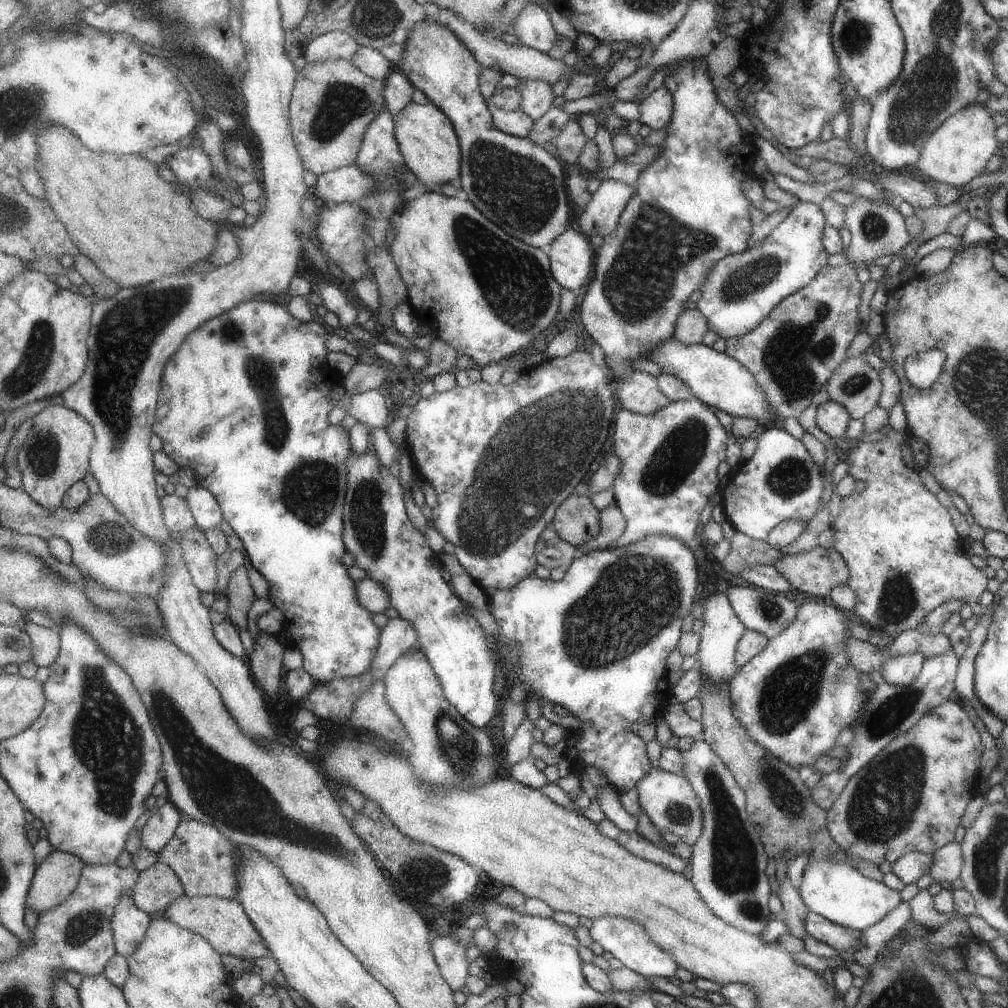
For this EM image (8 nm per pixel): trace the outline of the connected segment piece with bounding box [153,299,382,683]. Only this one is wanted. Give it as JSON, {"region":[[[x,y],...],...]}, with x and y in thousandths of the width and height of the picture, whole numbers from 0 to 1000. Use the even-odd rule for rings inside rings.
{"region":[[[265,298],[241,299],[239,303],[216,314],[210,315],[188,331],[178,346],[169,355],[170,359],[164,363],[158,390],[157,406],[155,407],[154,431],[161,437],[160,446],[166,449],[180,465],[189,465],[194,470],[195,480],[206,484],[220,502],[222,516],[226,518],[231,528],[240,534],[242,546],[249,559],[260,567],[267,576],[268,595],[273,602],[283,608],[282,627],[288,628],[289,643],[300,645],[303,657],[301,663],[310,669],[314,678],[330,676],[334,672],[358,671],[369,662],[370,656],[377,642],[379,623],[376,623],[366,607],[354,593],[353,576],[344,569],[344,562],[338,558],[340,550],[345,547],[341,537],[341,502],[345,483],[345,462],[349,444],[346,430],[337,420],[326,421],[326,411],[332,407],[332,385],[320,385],[324,371],[328,367],[324,351],[326,351],[325,337],[329,327],[314,315],[303,319],[293,315],[281,302]]]}

